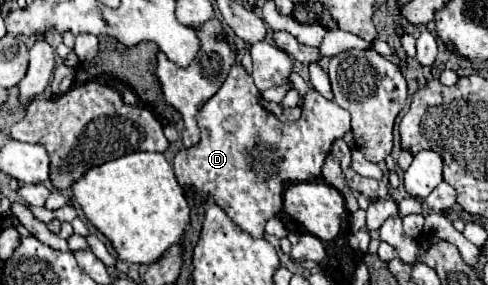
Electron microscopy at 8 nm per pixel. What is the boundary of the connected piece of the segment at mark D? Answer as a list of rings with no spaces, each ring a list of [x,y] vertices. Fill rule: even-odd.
[[[232,66],[230,76],[222,84],[222,88],[198,110],[198,126],[200,126],[200,142],[192,148],[180,150],[174,156],[174,172],[178,184],[188,192],[194,190],[202,198],[212,196],[214,202],[236,222],[236,226],[250,234],[252,238],[264,236],[264,224],[268,218],[276,216],[282,210],[282,194],[284,188],[292,182],[306,182],[320,176],[324,158],[328,156],[334,140],[342,138],[350,130],[350,114],[340,108],[336,102],[326,100],[314,88],[304,98],[302,120],[292,124],[282,124],[274,114],[266,112],[258,104],[258,88],[252,82],[252,76],[246,74],[242,66]]]

